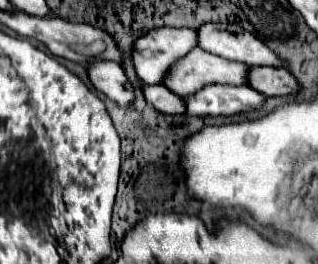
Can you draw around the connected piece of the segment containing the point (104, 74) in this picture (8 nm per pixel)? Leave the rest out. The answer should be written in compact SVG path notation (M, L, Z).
M114 61L90 63L88 65L88 79L98 91L108 95L118 105L126 107L132 103L132 97L134 97L132 87L128 85L126 75L118 63L114 63Z

